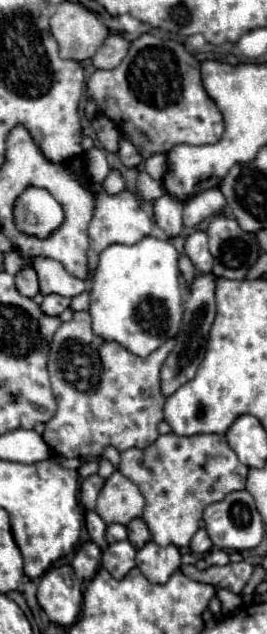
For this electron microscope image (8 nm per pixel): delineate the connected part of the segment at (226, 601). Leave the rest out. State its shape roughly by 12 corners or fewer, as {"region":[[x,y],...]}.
{"region":[[218,589],[224,613],[234,613],[242,599],[228,589]]}

